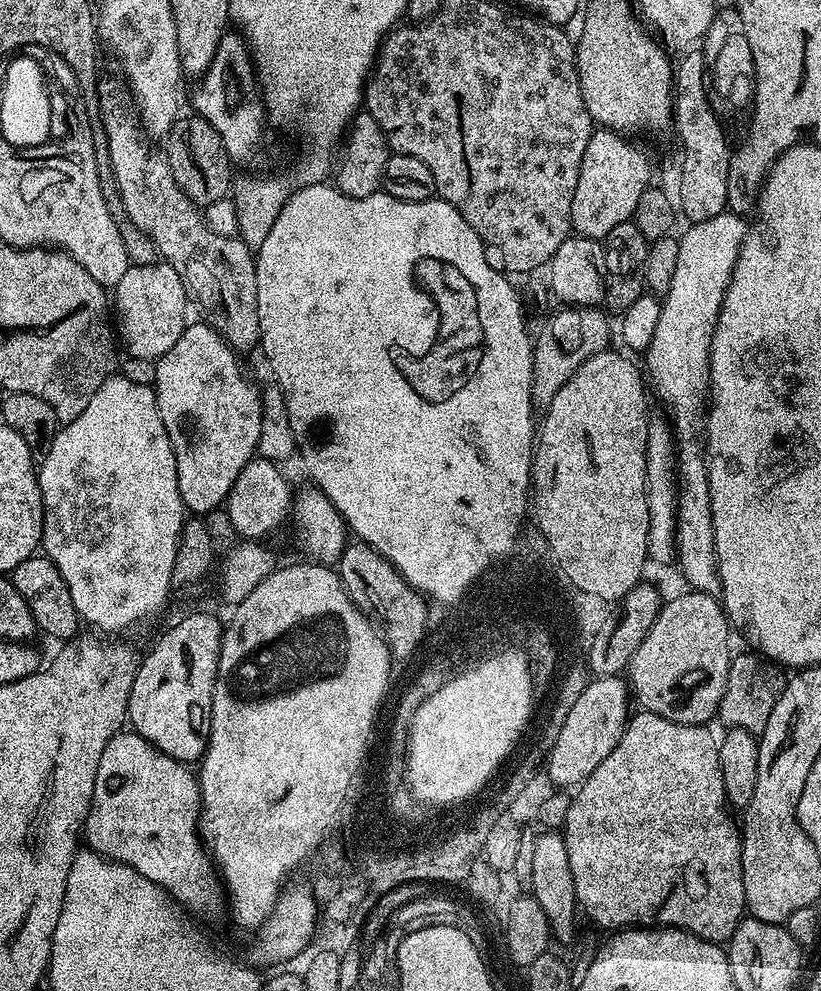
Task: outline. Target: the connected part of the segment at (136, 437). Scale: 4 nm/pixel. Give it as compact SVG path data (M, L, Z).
M123 374L109 376L98 390L94 390L94 398L90 398L86 410L78 414L78 418L67 421L57 431L56 437L48 448L48 455L43 457L38 464L40 478L40 493L42 494L42 506L44 507L44 529L42 530L43 555L58 566L66 586L70 590L70 598L74 598L74 610L78 610L81 621L88 624L89 629L100 634L120 634L116 632L128 632L147 620L152 620L164 608L168 600L168 591L174 588L172 575L174 574L174 558L180 549L180 538L184 534L184 521L186 509L182 502L182 494L178 490L178 470L176 469L176 455L172 449L170 438L166 434L166 426L162 426L162 418L158 414L156 405L156 390L153 385L130 382Z

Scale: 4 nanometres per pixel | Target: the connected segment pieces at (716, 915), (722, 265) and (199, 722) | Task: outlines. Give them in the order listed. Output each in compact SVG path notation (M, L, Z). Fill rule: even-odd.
M637 711L629 719L624 728L622 738L618 738L618 746L598 762L594 774L586 778L583 784L575 789L571 797L572 805L566 814L566 822L562 835L566 842L566 850L570 854L570 874L574 874L574 894L581 913L584 912L600 928L623 930L633 926L638 928L679 928L681 932L689 932L712 944L723 945L731 940L736 927L746 916L746 890L742 878L742 832L732 821L733 813L726 798L726 790L722 786L722 770L718 762L717 737L711 736L707 727L699 724L675 724L653 712Z
M726 210L714 218L706 218L706 222L689 223L687 227L678 236L680 245L674 279L670 281L670 290L662 297L658 326L647 352L643 353L642 364L644 360L643 367L651 387L652 384L656 387L657 398L672 407L670 427L676 442L678 477L675 563L680 564L680 572L689 589L719 597L720 573L716 570L706 459L706 397L710 392L708 355L718 314L749 225L745 217Z
M192 612L184 616L173 628L168 628L156 640L156 645L141 659L140 669L134 678L134 686L128 695L127 723L131 731L146 738L162 754L192 766L208 749L212 695L216 685L216 667L220 661L222 624L208 612Z

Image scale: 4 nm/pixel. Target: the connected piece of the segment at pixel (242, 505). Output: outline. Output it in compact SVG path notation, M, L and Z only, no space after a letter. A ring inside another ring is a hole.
M257 455L244 467L242 474L234 478L234 486L230 486L230 494L222 508L230 514L230 522L234 522L237 537L248 542L260 542L268 538L264 536L289 523L294 503L294 488L288 485L287 478L280 473L280 468L277 461Z

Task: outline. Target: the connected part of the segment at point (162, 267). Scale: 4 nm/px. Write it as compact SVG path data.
M163 262L130 264L112 288L114 326L126 354L131 359L154 362L168 353L187 328L186 302L187 288L173 267Z

